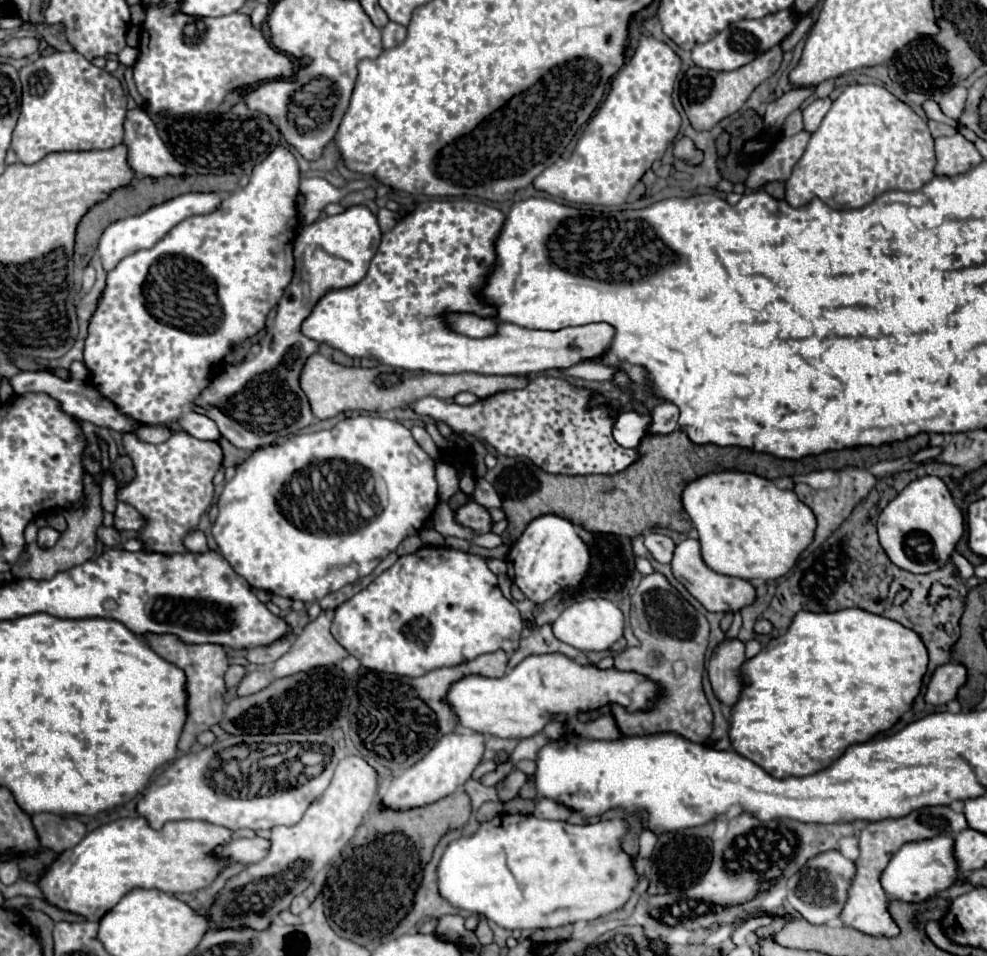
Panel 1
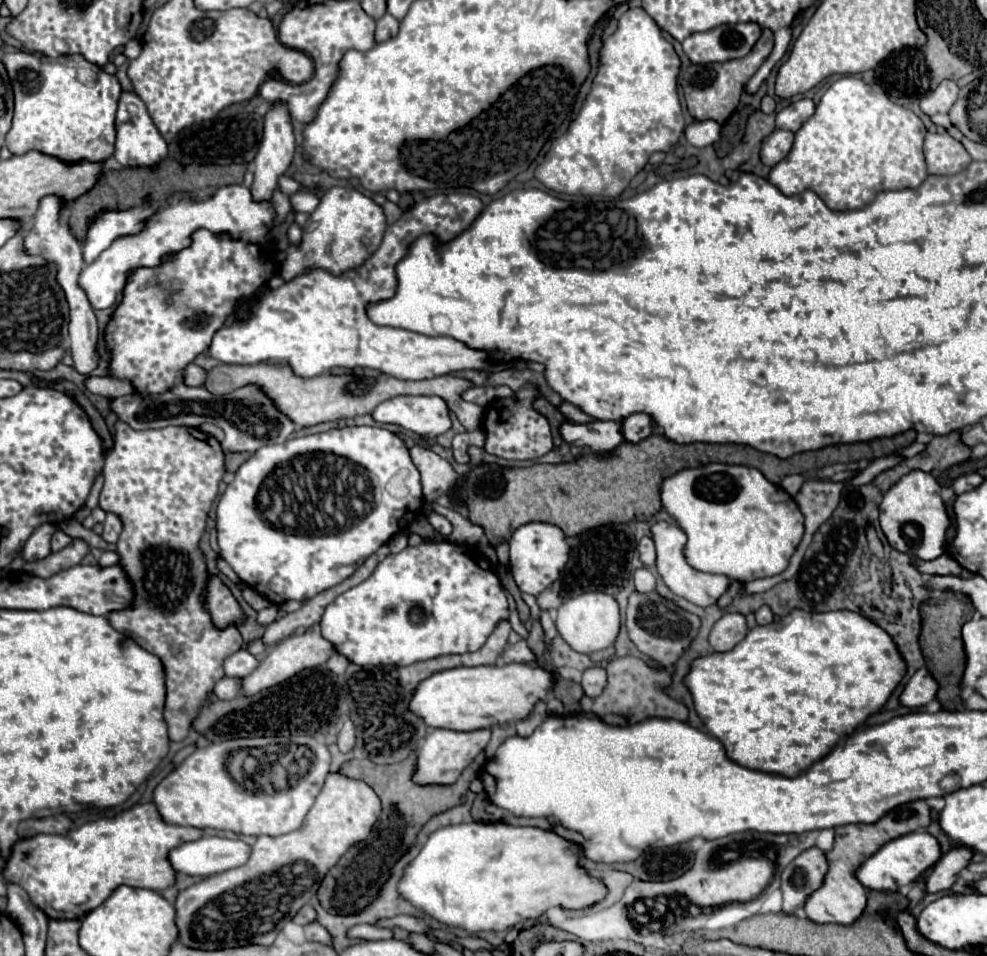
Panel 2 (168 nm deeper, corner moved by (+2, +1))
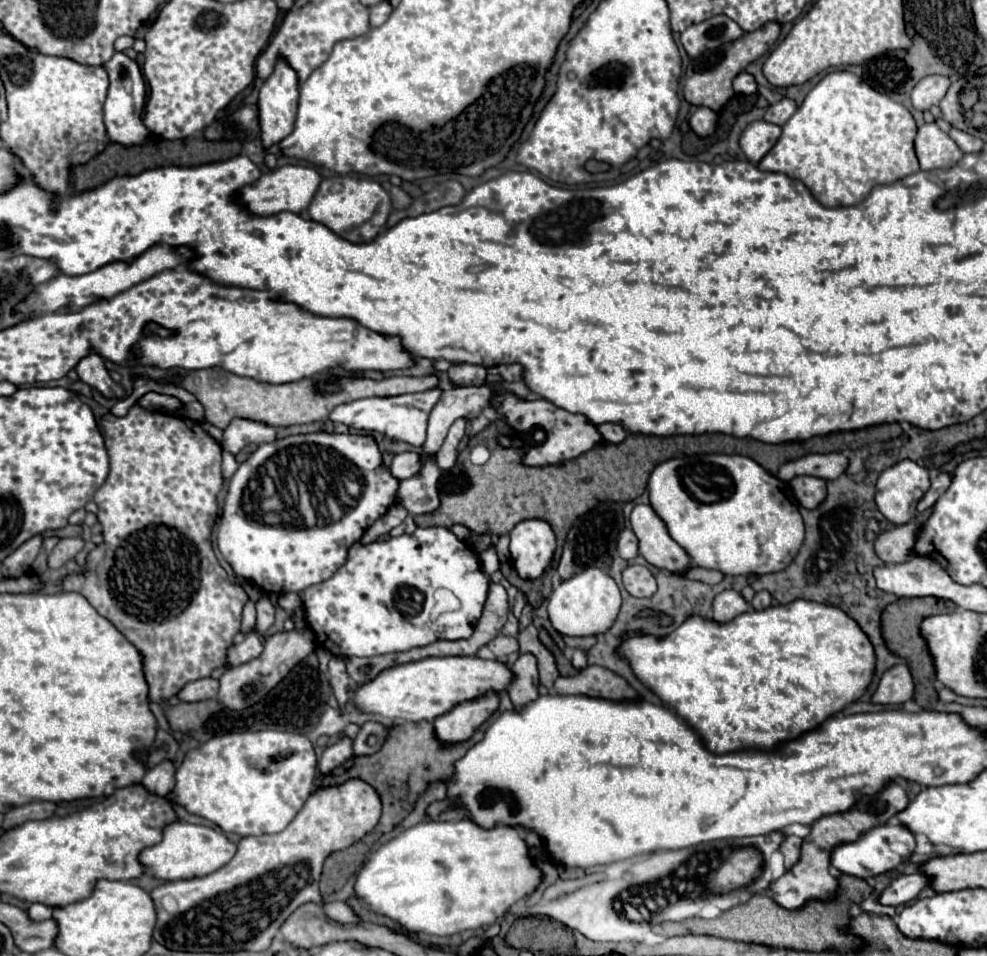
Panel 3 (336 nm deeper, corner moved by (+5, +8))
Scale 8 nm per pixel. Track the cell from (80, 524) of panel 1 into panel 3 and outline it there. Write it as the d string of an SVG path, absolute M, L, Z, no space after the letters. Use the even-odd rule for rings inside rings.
M69 537L69 539L61 539L55 549L49 555L49 567L61 567L65 565L69 559L73 559L79 551L83 549L83 539L81 537Z

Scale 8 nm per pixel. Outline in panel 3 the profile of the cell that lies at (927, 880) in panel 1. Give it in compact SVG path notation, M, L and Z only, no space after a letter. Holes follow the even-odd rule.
M877 825L861 833L857 841L837 845L831 851L831 865L841 873L847 873L853 877L873 877L895 869L897 863L911 857L913 849L915 849L915 837L909 829L905 829L903 825Z

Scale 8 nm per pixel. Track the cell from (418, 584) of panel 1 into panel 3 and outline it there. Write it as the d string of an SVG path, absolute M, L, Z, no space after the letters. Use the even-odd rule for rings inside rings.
M417 527L411 535L391 537L387 541L375 543L353 543L347 553L347 561L337 569L337 573L317 585L303 591L303 611L309 629L315 635L317 647L327 649L335 657L371 657L383 653L407 651L413 647L429 645L437 639L467 639L477 619L481 617L483 603L487 599L489 577L481 571L477 555L459 541L447 527ZM445 587L457 595L461 601L459 611L443 613L437 621L431 621L431 609L435 607L435 589Z

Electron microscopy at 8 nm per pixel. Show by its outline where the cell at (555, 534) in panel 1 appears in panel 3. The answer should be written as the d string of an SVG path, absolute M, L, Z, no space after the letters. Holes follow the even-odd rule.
M527 519L511 531L511 557L521 579L537 579L555 553L555 535L549 523Z

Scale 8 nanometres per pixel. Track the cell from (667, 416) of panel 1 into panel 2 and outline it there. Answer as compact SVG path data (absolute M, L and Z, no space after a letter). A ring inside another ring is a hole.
M632 414L622 422L622 432L624 438L632 444L646 440L650 434L654 434L656 426L652 426L652 418L648 418L648 414Z

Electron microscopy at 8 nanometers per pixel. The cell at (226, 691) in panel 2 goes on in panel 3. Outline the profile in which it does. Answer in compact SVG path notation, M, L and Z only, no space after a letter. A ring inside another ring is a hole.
M211 677L191 681L177 693L177 697L181 701L185 701L185 703L197 703L197 701L205 701L205 699L215 699L215 695L217 695L217 681L211 679Z

